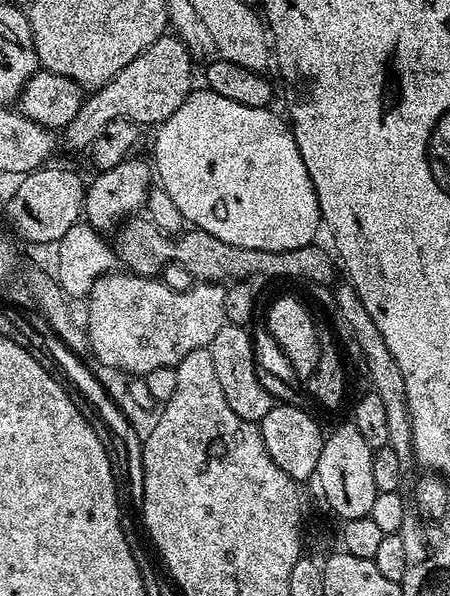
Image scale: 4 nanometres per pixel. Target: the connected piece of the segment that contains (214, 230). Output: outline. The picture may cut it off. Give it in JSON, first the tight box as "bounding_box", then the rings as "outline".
{"bounding_box":[152,90,323,252],"outline":[[[194,90],[183,106],[159,125],[152,156],[156,179],[157,176],[161,179],[160,187],[171,194],[171,202],[179,206],[194,229],[206,231],[228,244],[272,252],[295,250],[318,239],[317,227],[320,229],[323,221],[315,186],[307,166],[303,166],[303,154],[299,154],[292,127],[282,117],[281,120],[269,108],[243,106],[243,102],[231,102],[223,94]]]}

